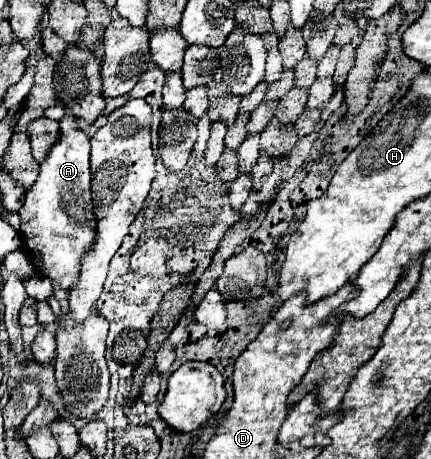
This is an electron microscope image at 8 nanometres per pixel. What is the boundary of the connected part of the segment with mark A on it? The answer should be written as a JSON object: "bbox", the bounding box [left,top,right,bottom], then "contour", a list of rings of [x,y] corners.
{"bbox":[19,109,95,289],"contour":[[[65,109],[59,121],[59,139],[49,149],[47,157],[39,163],[39,177],[29,187],[25,205],[19,211],[21,237],[29,257],[33,259],[35,271],[45,275],[63,289],[73,289],[79,279],[81,255],[95,241],[95,213],[91,203],[91,175],[89,175],[89,137],[81,131],[77,117]]]}

